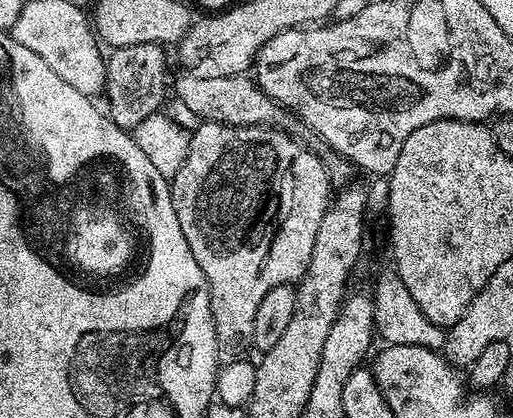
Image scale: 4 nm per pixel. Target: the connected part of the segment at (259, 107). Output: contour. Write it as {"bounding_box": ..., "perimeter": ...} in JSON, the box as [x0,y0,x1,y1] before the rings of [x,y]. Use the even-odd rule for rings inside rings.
{"bounding_box":[172,73,292,128],"perimeter":[[[182,73],[172,89],[178,98],[196,113],[199,121],[204,123],[223,123],[229,127],[276,127],[285,128],[286,122],[292,119],[291,112],[274,100],[269,99],[258,88],[257,82],[249,74],[221,75],[220,77],[204,77],[200,73]]]}

